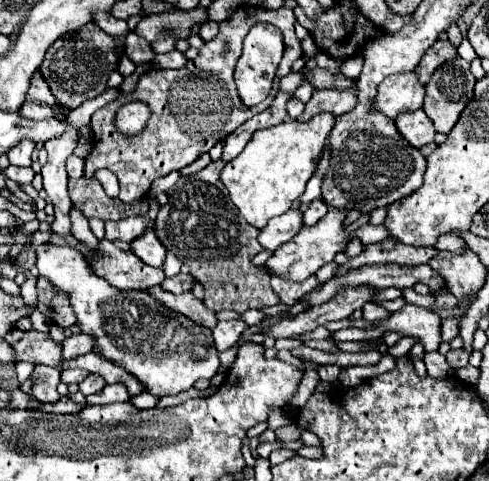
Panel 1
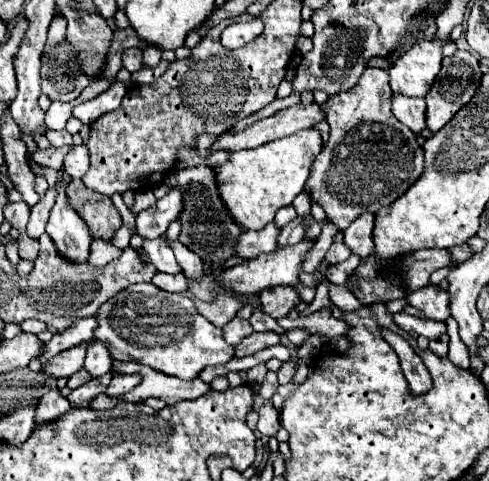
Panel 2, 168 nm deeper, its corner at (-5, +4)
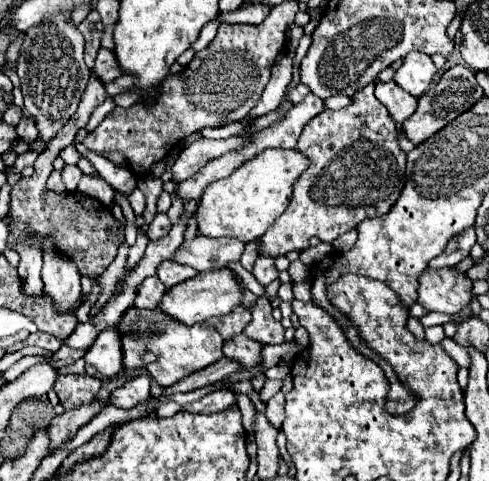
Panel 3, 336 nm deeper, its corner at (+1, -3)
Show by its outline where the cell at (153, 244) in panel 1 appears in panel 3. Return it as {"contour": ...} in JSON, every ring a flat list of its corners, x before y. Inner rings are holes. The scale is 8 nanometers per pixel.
{"contour":[[164,260,160,266,158,266,158,278,162,280,162,284,166,288,172,288,174,284,180,284,182,280,188,280,196,274,194,268,190,266,182,266,182,264,174,264,170,260]]}

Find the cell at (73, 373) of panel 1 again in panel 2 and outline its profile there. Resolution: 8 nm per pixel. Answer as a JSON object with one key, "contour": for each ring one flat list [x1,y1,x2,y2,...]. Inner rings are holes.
{"contour":[[92,341,86,353,86,361,84,361,84,369,92,375,92,377,102,377,104,373,108,373,112,369,112,357,106,351,104,345,100,345,98,341]]}

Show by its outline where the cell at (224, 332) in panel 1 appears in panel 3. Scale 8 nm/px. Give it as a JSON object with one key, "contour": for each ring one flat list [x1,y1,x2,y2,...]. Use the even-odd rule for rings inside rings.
{"contour":[[238,334,234,340,224,342,224,356,228,360,240,362,242,370,254,370,262,364,262,344,250,340,244,334]]}

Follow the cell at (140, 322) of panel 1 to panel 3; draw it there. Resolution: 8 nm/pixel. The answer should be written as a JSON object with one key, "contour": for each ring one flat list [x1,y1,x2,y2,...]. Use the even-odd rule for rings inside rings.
{"contour":[[132,306,122,316,118,326,122,328,124,366,134,368,134,364,142,364,142,352,146,348,154,348,154,352,158,352,158,360,150,364,150,368,146,370,156,380,156,384,162,388,224,358,222,356,224,340,210,324,196,324,194,328,182,328,182,324,174,324,172,320,166,320,166,316,162,316,162,312,158,312,156,308,150,312,138,312,138,308]]}

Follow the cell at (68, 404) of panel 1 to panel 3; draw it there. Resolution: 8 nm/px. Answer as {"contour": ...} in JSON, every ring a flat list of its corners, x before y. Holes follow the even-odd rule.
{"contour":[[214,390,210,394,206,394,202,400,186,404,184,410,192,412,192,414,212,414,212,412,222,412,226,408,236,406,236,396,230,390]]}

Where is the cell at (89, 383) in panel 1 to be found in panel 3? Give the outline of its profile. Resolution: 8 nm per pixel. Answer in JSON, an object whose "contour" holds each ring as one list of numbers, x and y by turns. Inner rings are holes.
{"contour":[[86,404,82,408,76,410,68,410,62,416,56,416,52,420,52,424,48,426,48,438,50,438,50,446,48,446,48,454,52,454,56,448,60,448,64,442,72,440,76,436,76,432,80,430,82,424,86,424,90,418,94,416,94,404]]}

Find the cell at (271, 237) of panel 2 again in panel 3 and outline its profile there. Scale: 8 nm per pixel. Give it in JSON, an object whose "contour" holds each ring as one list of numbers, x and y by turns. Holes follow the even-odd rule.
{"contour":[[194,236,190,240,184,240,170,260,176,264,188,264,198,272,208,272,224,268,232,260,240,260,242,252,244,244,240,240]]}

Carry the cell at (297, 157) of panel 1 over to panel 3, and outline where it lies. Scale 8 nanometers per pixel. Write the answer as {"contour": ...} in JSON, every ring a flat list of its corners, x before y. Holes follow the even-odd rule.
{"contour":[[276,148,258,154,254,160,238,168,232,176,216,180,204,190,200,198,196,210,198,234,208,238,238,238,242,242,260,238,288,208,292,184,306,170,306,164,310,164,310,160,306,160,306,156,302,156,300,152]]}

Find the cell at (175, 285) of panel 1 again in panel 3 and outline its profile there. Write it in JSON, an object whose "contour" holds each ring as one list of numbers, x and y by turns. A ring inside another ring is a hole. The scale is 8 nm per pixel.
{"contour":[[150,276,146,280,142,280,142,284,136,290,136,298,134,298,134,306,136,308,156,308,158,300,162,300,166,292,166,286,160,282,158,276]]}

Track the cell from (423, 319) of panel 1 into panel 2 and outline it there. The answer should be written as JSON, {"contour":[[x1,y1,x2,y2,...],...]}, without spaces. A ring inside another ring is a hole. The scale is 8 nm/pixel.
{"contour":[[426,285,414,293,408,293,408,305,416,307,420,313,424,313,432,321,446,323,448,313,448,295,444,291,438,291,434,285]]}

